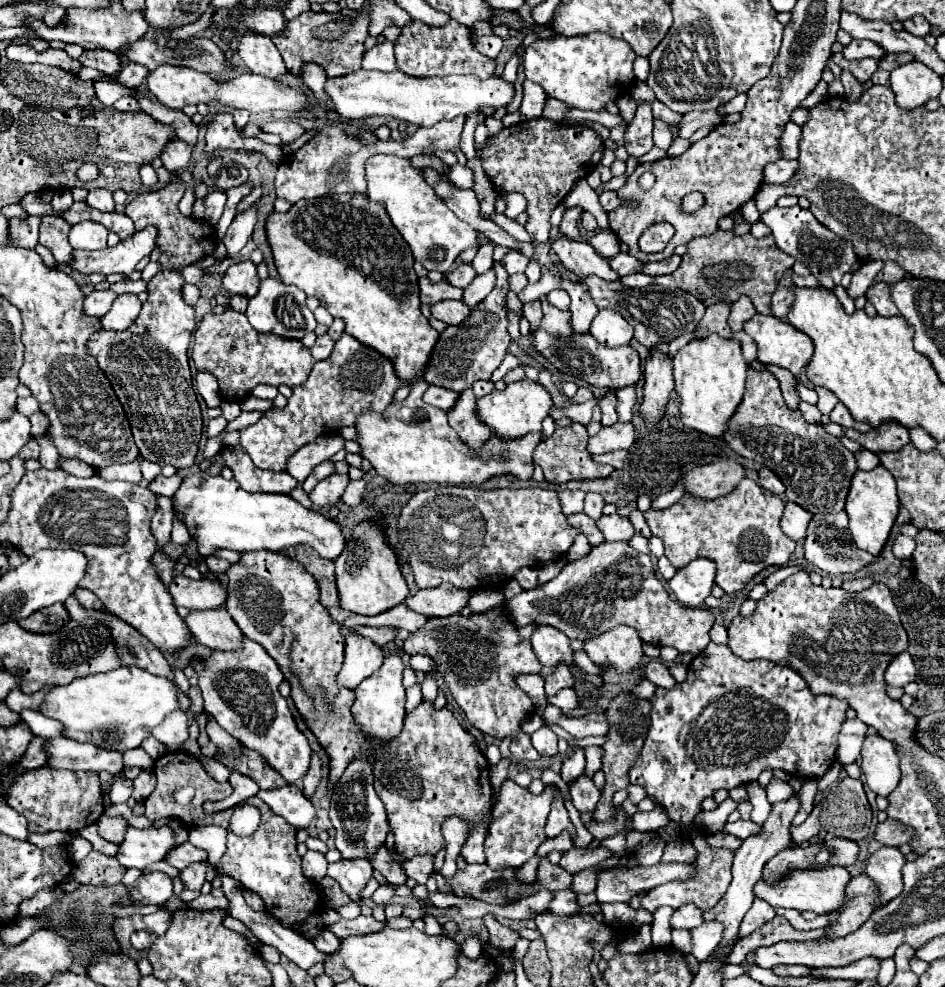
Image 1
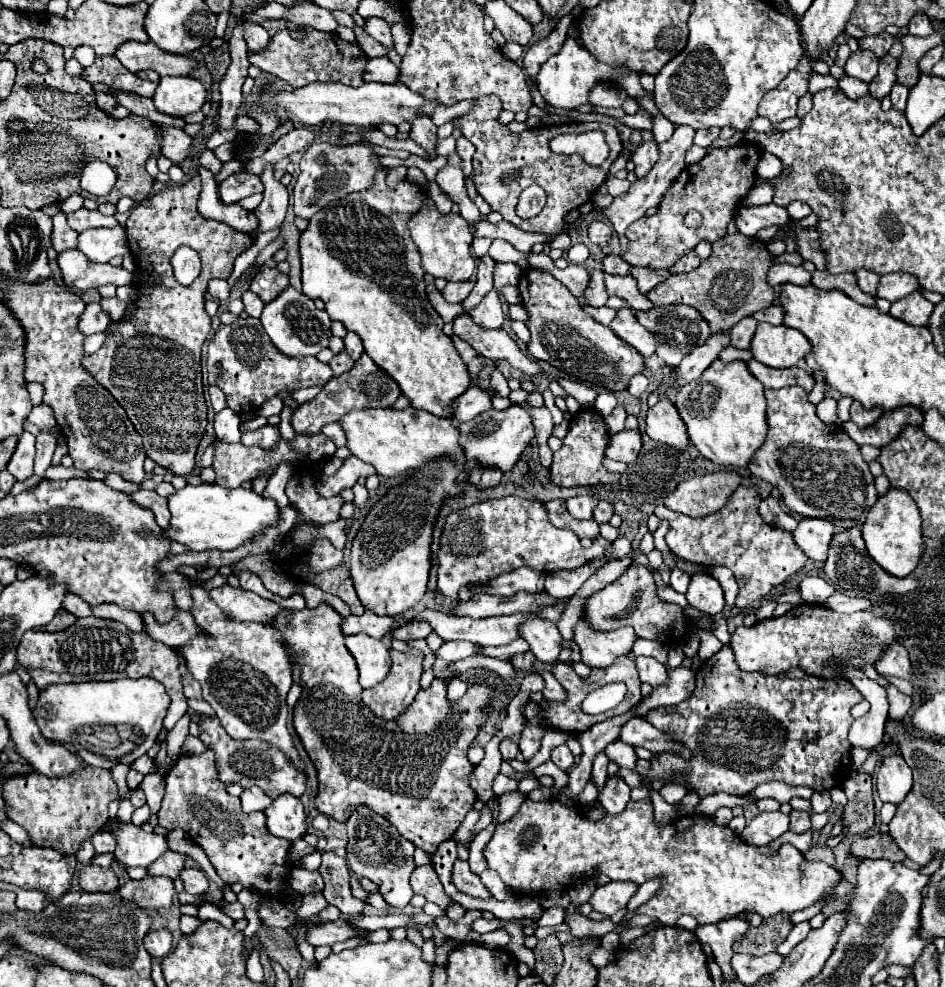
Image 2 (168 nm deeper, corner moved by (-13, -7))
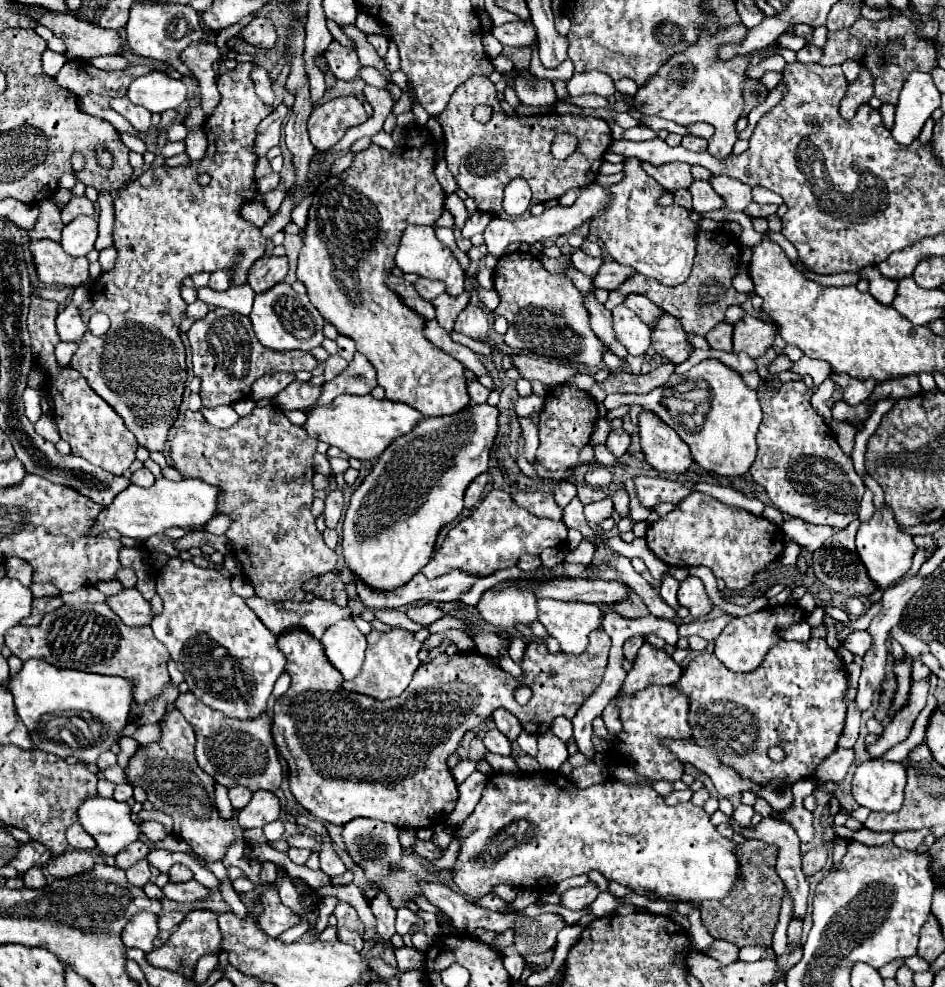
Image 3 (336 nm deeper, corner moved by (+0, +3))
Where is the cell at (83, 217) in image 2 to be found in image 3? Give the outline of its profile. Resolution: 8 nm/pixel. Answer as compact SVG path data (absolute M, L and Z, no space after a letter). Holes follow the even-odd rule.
M74 195L62 209L62 221L70 223L72 219L76 219L78 215L94 215L94 205L86 199L86 197L78 197Z

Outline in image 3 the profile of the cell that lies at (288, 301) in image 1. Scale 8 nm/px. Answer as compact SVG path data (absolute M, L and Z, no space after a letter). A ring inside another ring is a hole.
M278 283L272 289L256 295L254 307L250 313L250 321L254 325L254 333L258 341L274 351L292 351L292 349L302 349L310 351L318 347L324 339L322 335L322 325L324 317L318 313L318 309L310 303L306 295L298 295L288 283Z

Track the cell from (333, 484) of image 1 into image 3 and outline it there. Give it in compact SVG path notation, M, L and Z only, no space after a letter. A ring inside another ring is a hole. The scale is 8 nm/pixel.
M274 405L256 407L234 427L224 431L208 425L200 411L188 409L176 421L176 435L170 445L174 467L182 471L184 477L198 477L222 489L218 513L228 513L234 517L230 529L226 531L228 539L232 541L232 553L242 563L242 571L256 589L256 595L268 601L302 601L306 595L302 585L316 575L334 571L336 567L338 555L324 543L312 515L312 455L317 445L318 437L310 437L300 425L290 423L284 411Z

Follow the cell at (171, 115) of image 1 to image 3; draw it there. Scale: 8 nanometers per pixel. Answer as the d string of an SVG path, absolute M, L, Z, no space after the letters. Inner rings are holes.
M46 49L44 55L42 55L42 65L44 65L44 71L48 71L48 75L56 75L58 69L62 69L62 65L66 63L66 55L64 53L56 53L52 49Z

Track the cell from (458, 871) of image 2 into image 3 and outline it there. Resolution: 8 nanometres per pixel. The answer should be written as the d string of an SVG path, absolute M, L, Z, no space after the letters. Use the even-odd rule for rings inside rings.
M416 841L414 851L416 851L418 855L430 859L430 861L438 861L438 859L442 857L442 853L444 853L444 851L442 851L438 845L434 845L432 841Z

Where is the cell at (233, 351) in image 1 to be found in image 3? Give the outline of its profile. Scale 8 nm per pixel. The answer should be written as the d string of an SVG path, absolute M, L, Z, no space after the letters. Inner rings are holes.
M216 307L214 311L208 311L206 317L198 319L190 327L188 341L192 347L194 375L202 379L200 397L202 397L204 407L232 405L240 399L250 397L252 383L268 373L312 371L318 365L318 361L310 353L304 353L304 351L274 353L262 347L246 315L240 315L230 309L220 309L220 307Z

